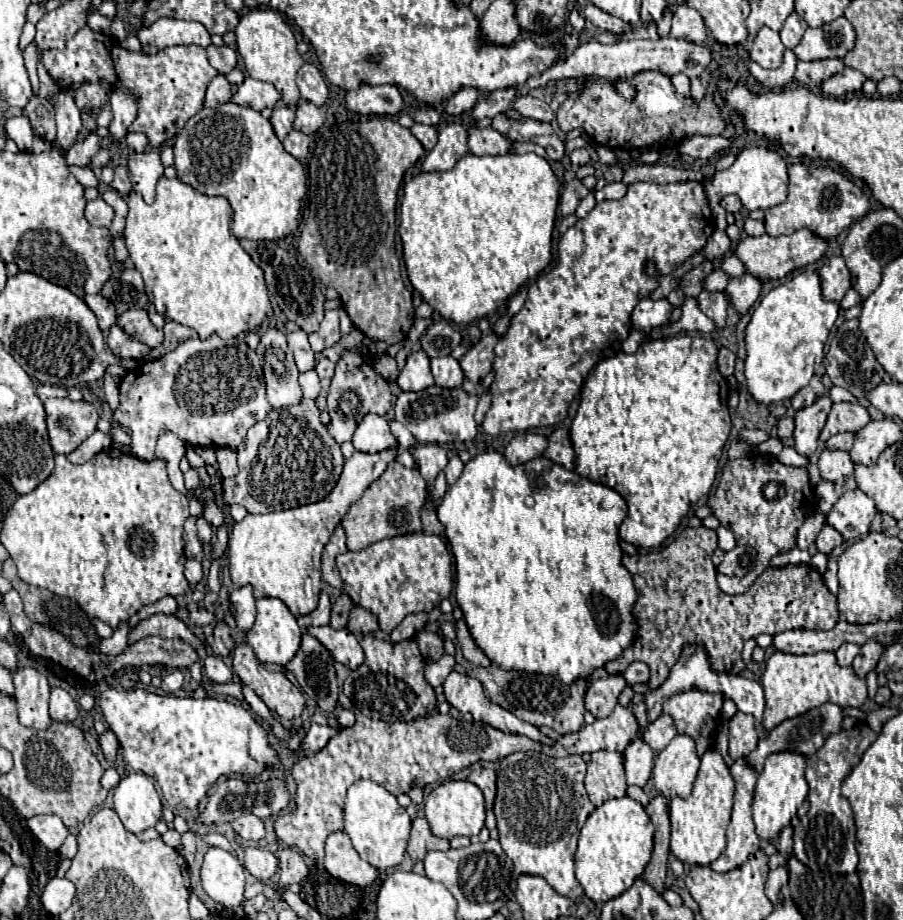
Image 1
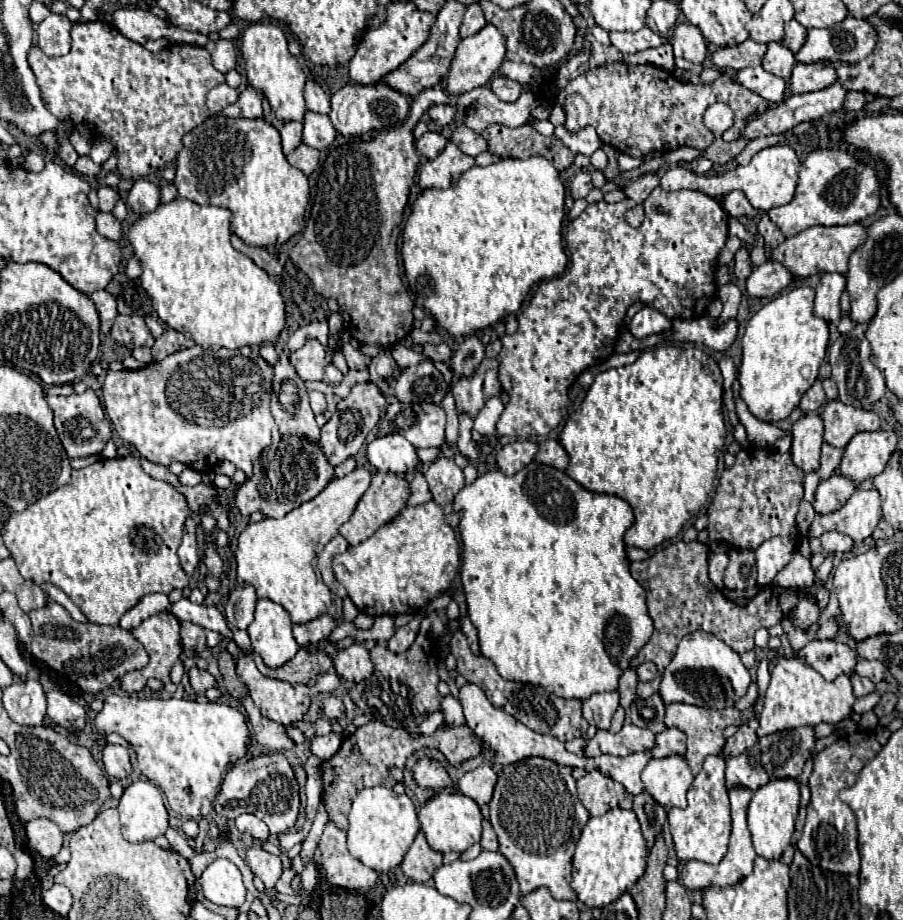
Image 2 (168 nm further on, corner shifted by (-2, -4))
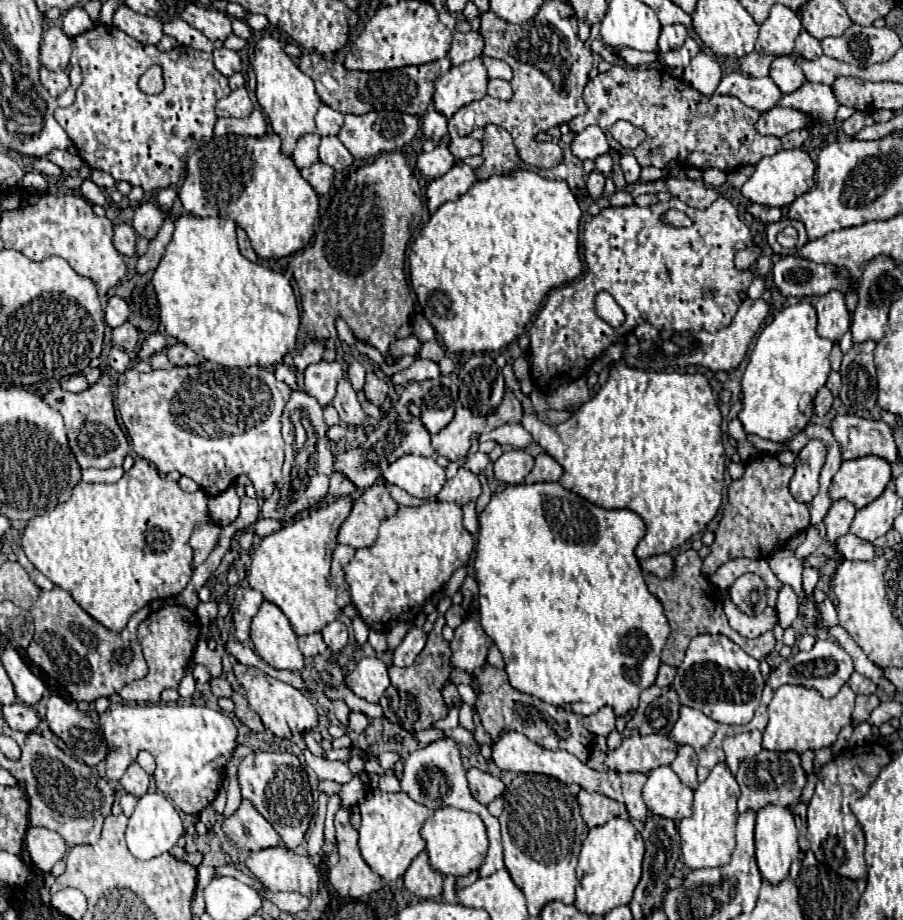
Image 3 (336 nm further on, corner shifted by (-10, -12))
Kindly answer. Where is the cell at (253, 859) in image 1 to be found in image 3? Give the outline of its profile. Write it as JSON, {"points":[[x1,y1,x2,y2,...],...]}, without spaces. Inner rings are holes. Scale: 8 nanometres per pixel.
{"points":[[273,847,249,853,245,865,269,891,297,891,309,897,319,893,319,871,309,855]]}

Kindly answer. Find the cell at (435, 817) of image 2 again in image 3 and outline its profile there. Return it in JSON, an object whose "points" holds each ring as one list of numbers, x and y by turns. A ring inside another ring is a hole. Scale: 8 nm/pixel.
{"points":[[441,807,437,809,421,827,421,837,427,843,427,855,429,865,433,871,453,877,469,875,471,871,477,871,487,855,487,829,479,815,453,809,453,807]]}

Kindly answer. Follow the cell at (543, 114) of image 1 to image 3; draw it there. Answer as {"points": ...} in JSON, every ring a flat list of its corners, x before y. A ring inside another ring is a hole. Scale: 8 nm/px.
{"points":[[489,79,487,91,489,91,491,97,495,97,495,99,503,99,503,101,509,101,509,97,513,95,509,81,503,81,503,79]]}

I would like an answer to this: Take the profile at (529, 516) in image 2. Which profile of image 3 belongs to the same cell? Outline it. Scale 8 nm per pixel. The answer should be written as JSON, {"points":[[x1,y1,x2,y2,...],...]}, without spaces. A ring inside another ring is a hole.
{"points":[[555,481,555,483,533,483,533,485,521,483,521,485,505,487,501,493,495,493,491,497,489,505,479,515,479,525,481,531,477,539,477,557,475,557,475,571,477,571,477,585,479,585,479,615,485,633,495,641,495,645,499,647,505,659,505,671,509,675,509,683,521,693,533,695,543,703,563,707,579,715,597,713,605,705,611,707,617,717,623,717,629,711,637,709,641,691,655,683,661,665,661,649,671,633,669,621,663,613,663,605,653,593,649,593,639,561,635,557,635,547,645,537,643,519,629,509,615,509,615,511,601,509,585,501,583,497,563,489]]}

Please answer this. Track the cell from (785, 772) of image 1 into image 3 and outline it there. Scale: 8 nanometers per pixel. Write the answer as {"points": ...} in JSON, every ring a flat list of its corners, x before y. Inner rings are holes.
{"points":[[767,805,757,813,757,823,755,823,755,859,757,867,761,873,761,879,777,885,789,875,789,867,793,857,799,855,799,845,797,845,797,827,793,819,793,811,789,807,775,807]]}

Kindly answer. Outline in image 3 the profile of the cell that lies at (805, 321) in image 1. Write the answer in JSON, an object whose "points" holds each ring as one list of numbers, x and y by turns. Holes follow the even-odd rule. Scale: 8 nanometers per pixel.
{"points":[[807,301,783,309,771,325,767,325,749,355,743,373,743,409,739,421,747,435,757,435,769,441,789,441,805,429,813,417,813,399,825,385,829,367,829,351,833,343,815,333,817,313]]}

